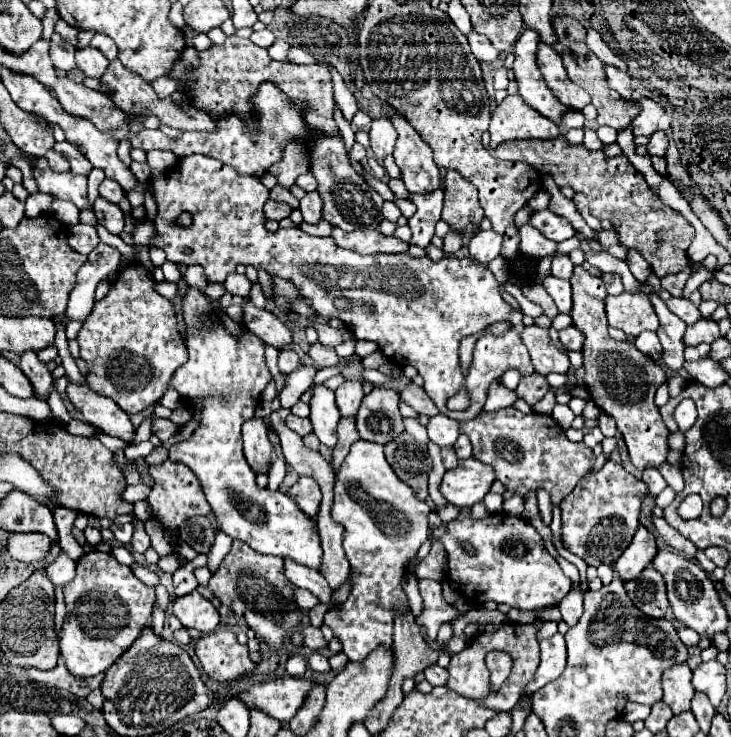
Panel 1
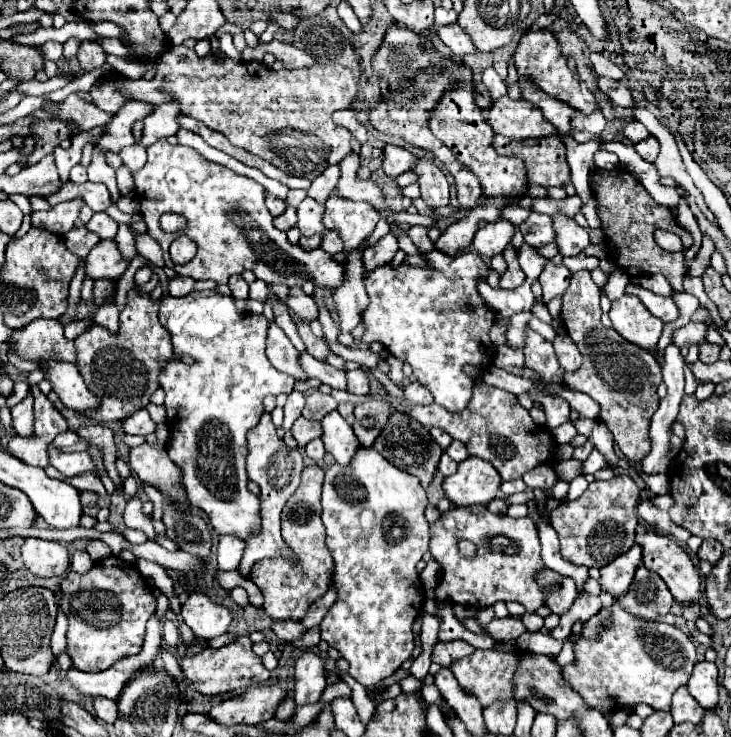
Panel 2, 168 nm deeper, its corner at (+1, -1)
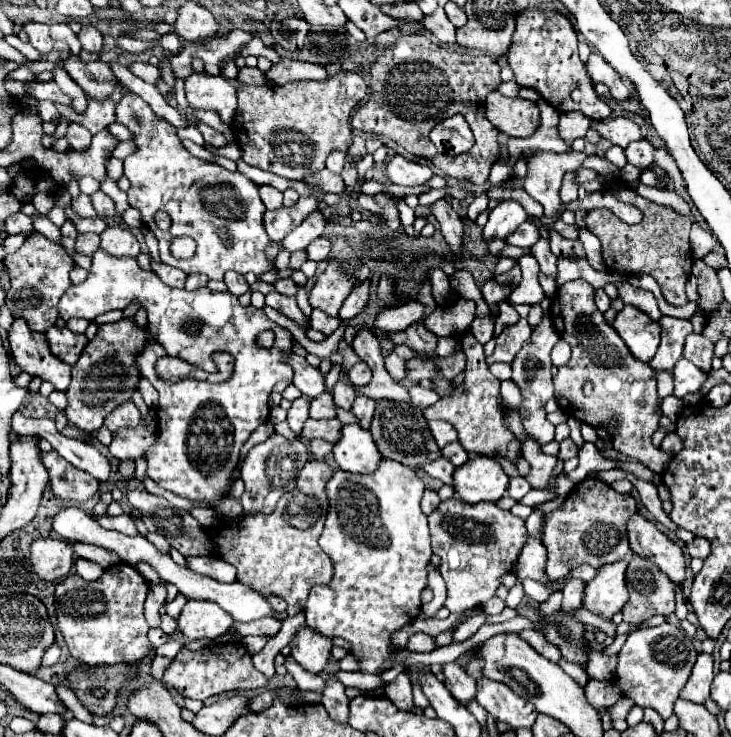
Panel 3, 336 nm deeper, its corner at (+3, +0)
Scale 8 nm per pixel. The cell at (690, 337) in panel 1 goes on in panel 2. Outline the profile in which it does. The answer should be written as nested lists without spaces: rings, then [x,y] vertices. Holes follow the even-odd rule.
[[[688,323],[674,331],[672,343],[678,347],[690,347],[692,343],[700,343],[706,337],[706,333],[708,333],[706,323]]]

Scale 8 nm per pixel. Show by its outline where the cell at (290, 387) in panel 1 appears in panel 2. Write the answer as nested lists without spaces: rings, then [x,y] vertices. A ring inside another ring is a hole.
[[[292,391],[288,395],[288,401],[284,405],[284,431],[290,431],[290,427],[294,425],[294,421],[300,417],[302,413],[302,407],[304,407],[304,393],[300,391]]]

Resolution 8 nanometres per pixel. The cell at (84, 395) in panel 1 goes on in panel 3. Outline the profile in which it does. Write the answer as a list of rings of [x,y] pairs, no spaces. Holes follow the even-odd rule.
[[[16,318],[8,330],[8,342],[10,354],[22,372],[40,376],[42,380],[52,382],[56,390],[66,392],[70,384],[70,366],[48,350],[48,338],[44,338],[42,332],[28,330],[28,324],[24,324],[22,318]]]

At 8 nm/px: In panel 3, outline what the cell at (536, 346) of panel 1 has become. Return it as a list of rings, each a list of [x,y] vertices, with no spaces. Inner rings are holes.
[[[542,316],[542,322],[538,326],[532,328],[532,336],[530,340],[520,348],[520,352],[516,354],[512,366],[512,382],[520,388],[522,392],[522,404],[518,406],[520,412],[520,420],[524,424],[524,430],[528,434],[528,438],[532,438],[534,442],[548,444],[554,440],[554,424],[550,424],[546,420],[546,402],[550,398],[554,398],[554,384],[552,384],[552,362],[550,362],[550,352],[554,348],[554,344],[560,340],[558,330],[552,326],[550,316]]]

